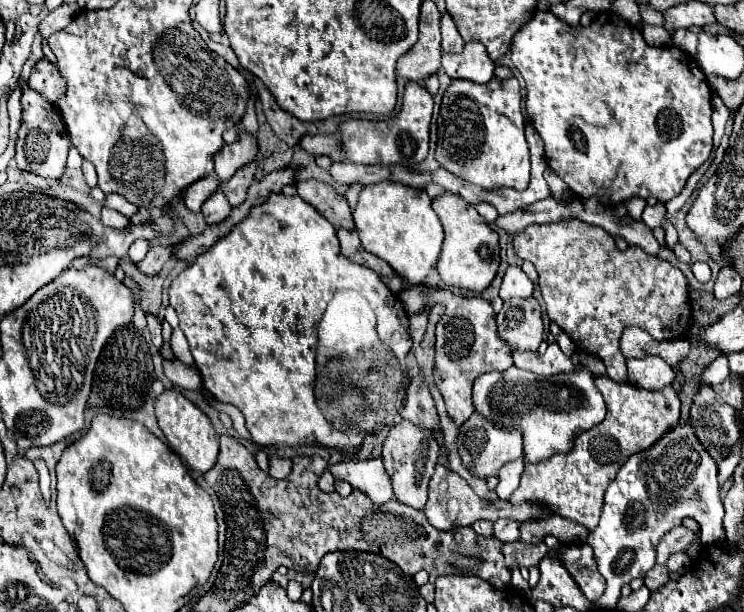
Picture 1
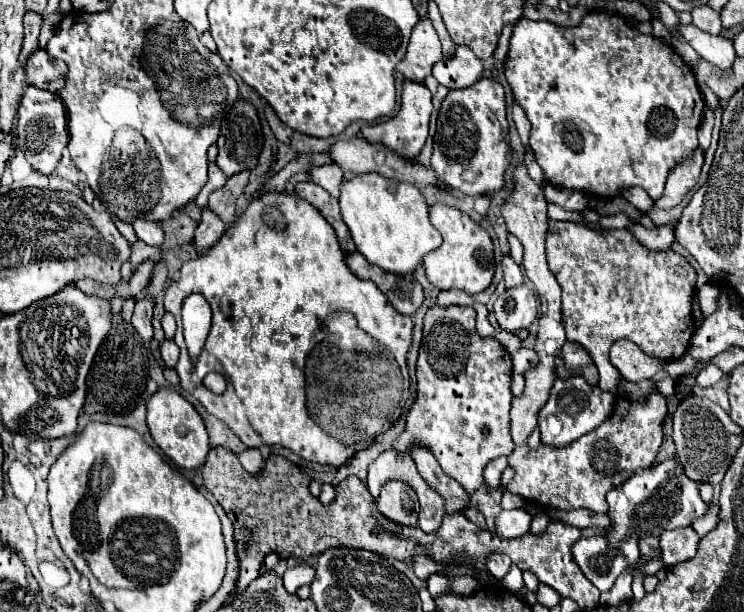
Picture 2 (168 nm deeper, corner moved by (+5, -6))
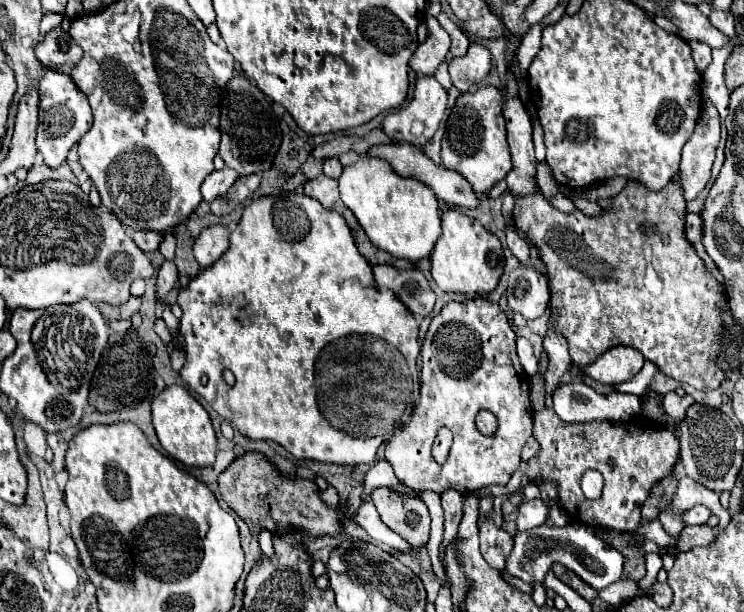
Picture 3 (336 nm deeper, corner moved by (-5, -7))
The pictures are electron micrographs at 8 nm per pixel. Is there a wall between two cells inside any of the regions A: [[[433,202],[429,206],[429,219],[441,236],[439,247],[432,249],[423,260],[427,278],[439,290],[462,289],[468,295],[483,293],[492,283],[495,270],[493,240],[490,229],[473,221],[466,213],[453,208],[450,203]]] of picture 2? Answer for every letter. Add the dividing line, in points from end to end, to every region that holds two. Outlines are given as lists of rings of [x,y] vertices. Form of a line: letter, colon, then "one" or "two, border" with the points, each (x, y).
A: one

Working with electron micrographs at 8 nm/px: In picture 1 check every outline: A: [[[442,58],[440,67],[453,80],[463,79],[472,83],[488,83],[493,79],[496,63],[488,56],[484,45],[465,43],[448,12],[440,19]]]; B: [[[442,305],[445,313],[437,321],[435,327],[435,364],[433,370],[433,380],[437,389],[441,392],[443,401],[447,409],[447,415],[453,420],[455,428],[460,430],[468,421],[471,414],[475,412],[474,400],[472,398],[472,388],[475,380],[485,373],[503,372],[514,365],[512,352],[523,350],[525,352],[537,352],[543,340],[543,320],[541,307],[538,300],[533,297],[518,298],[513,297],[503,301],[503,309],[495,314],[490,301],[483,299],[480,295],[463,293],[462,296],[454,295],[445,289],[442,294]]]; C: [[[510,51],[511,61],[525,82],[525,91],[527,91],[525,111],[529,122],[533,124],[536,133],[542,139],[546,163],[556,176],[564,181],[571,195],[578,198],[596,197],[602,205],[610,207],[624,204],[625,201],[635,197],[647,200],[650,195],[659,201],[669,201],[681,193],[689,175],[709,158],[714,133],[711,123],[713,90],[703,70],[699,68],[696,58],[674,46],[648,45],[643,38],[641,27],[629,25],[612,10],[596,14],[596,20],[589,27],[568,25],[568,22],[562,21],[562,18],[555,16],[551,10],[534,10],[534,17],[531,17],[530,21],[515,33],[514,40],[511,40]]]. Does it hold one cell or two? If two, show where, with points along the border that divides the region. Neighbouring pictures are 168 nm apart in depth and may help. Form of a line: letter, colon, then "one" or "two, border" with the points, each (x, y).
A: two, border (466, 43), (460, 52), (442, 52)
B: two, border (496, 314), (497, 332), (512, 351)
C: one

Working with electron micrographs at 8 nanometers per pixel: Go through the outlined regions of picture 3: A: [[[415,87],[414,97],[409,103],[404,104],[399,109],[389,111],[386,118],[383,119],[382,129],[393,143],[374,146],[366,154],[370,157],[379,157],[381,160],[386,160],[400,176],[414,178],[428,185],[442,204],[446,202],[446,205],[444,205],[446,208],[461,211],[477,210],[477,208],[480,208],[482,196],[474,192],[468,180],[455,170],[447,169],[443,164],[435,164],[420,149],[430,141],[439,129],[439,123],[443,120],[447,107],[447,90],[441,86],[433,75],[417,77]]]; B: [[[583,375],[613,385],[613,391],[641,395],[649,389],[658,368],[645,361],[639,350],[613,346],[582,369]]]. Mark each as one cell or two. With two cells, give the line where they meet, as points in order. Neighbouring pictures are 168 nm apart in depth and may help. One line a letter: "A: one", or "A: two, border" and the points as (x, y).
A: two, border (393, 143), (408, 142), (419, 148)
B: two, border (645, 361), (638, 373), (625, 381), (613, 385)

